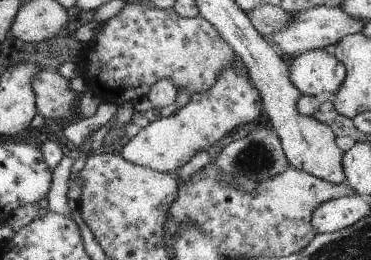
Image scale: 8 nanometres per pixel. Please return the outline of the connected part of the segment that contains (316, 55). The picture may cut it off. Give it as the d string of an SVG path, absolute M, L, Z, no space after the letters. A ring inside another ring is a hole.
M313 49L295 57L290 66L290 79L303 95L323 94L324 91L337 94L346 80L346 65L325 49Z

